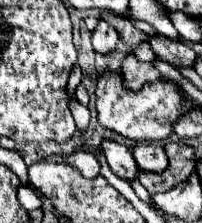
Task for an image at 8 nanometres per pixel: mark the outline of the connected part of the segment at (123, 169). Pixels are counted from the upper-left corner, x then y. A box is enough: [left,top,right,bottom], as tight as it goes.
[103,140,139,182]

